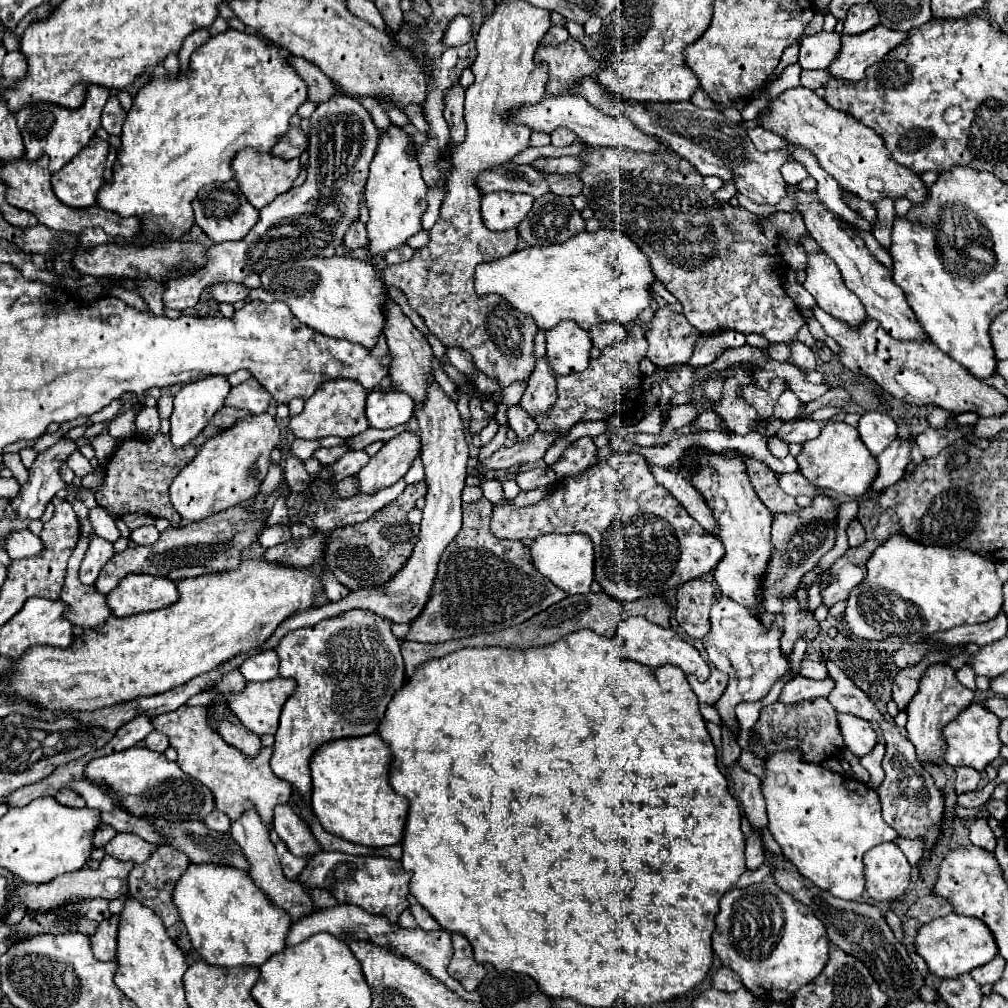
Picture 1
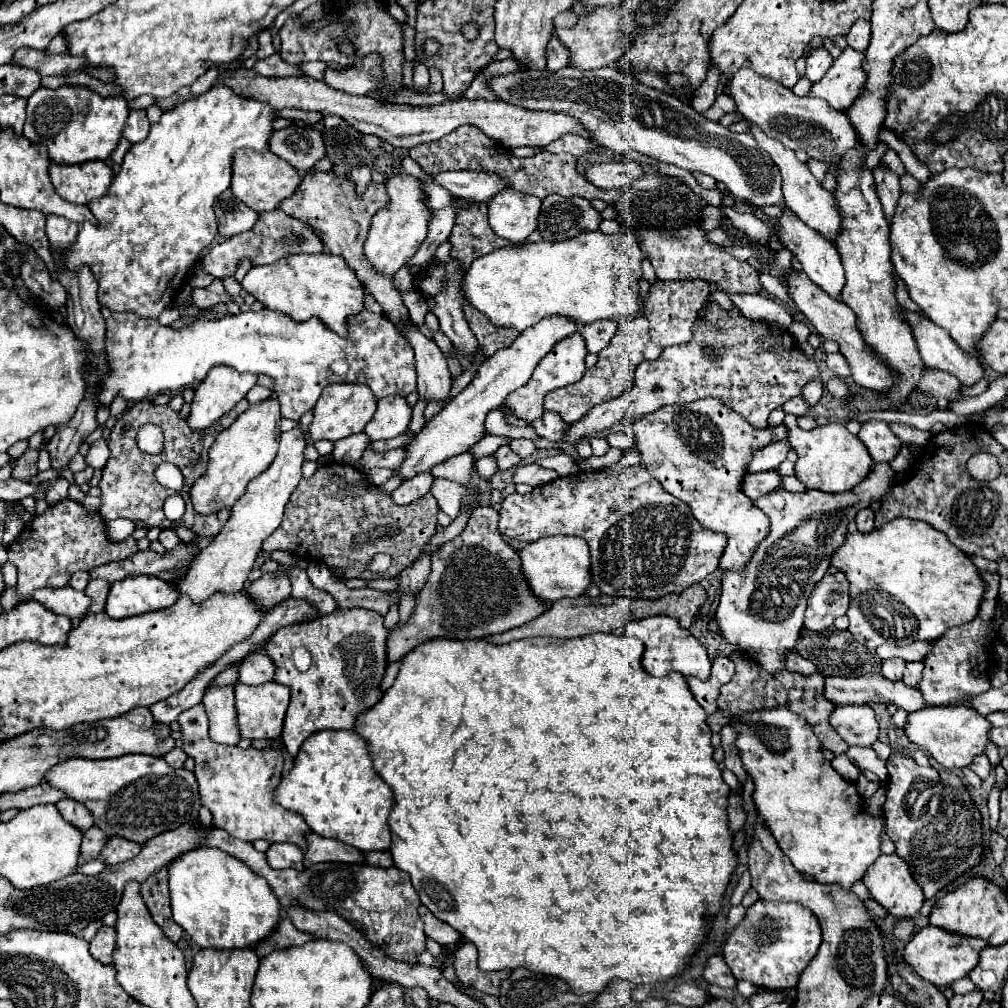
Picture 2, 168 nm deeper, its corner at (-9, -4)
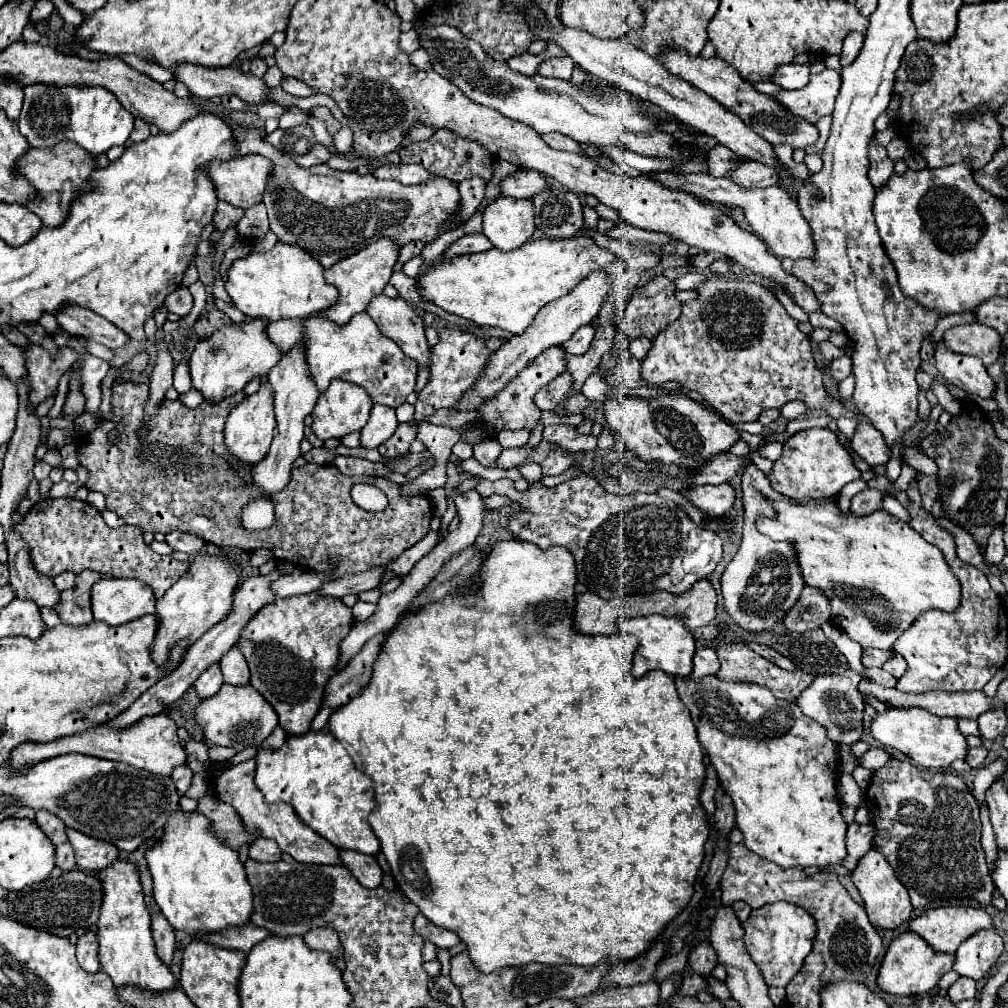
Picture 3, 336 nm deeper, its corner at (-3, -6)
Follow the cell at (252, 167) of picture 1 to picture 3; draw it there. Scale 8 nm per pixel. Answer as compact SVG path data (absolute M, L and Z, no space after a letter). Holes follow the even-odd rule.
M259 154L213 160L209 166L209 176L215 184L217 198L243 210L263 202L271 172L273 164Z

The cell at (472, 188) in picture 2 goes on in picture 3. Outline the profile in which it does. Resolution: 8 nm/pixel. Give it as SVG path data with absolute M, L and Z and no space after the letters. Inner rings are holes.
M385 164L373 172L375 178L385 178L385 180L397 180L401 184L419 184L429 178L439 178L435 174L429 174L423 166L417 164Z

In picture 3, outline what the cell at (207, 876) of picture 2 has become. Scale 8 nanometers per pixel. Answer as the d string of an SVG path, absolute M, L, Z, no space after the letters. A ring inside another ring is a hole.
M197 812L173 814L161 842L149 848L145 858L153 876L153 898L175 930L203 936L251 922L253 894L245 866L235 850L213 836L205 816Z

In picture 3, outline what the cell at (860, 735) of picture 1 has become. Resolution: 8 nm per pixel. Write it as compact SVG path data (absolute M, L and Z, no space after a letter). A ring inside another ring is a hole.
M853 668L843 672L843 676L819 676L813 680L813 684L799 696L797 704L803 710L805 716L813 718L821 726L825 726L827 736L835 744L855 744L861 740L863 734L863 700L857 692L857 682L863 674L857 674Z

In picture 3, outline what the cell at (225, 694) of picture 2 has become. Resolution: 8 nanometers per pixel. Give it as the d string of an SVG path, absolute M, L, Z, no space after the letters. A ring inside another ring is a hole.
M211 664L193 684L199 700L205 700L205 698L217 694L217 690L221 690L221 686L223 686L223 676L219 670L219 664Z

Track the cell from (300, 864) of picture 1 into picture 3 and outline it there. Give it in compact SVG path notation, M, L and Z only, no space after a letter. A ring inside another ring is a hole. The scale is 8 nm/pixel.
M257 838L251 848L249 848L249 856L257 862L279 862L281 860L281 848L277 846L277 842L273 840L267 840L267 838Z

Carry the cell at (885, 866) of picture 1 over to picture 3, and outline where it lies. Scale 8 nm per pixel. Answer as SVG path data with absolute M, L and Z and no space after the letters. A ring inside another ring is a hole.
M871 848L859 860L857 868L851 872L851 880L859 888L859 894L865 902L867 916L869 916L869 920L875 928L891 928L893 930L893 928L899 928L903 922L907 922L911 918L913 904L909 900L909 894L907 894L905 886L895 878L889 862L885 862L883 854L877 854L877 850Z

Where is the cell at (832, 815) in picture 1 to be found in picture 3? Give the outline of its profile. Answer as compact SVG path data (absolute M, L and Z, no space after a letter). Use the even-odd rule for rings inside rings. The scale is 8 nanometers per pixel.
M717 676L711 678L703 678L701 682L687 682L685 678L675 678L679 696L683 700L683 704L689 708L691 712L691 720L697 726L697 736L699 742L703 746L703 750L709 754L711 762L715 764L715 770L719 774L719 780L723 784L723 788L727 790L727 794L733 798L735 804L735 820L737 826L741 828L743 836L745 836L745 846L757 854L761 854L763 858L779 864L781 868L793 868L793 866L837 866L843 864L843 860L847 858L847 846L845 846L845 832L847 832L847 822L841 816L841 804L835 792L835 778L839 774L839 768L835 766L835 744L827 738L827 732L821 724L817 724L815 720L807 718L799 706L793 706L793 702L785 702L779 700L771 694L771 690L757 686L757 684L727 684L717 680Z

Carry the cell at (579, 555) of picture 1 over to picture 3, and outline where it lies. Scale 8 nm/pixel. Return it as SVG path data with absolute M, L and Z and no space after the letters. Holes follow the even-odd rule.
M521 540L499 542L487 554L487 560L483 562L481 578L483 578L483 582L481 582L475 596L443 598L441 602L427 604L425 608L417 610L415 614L411 612L407 618L397 622L395 630L385 640L385 646L383 646L383 650L381 650L381 654L375 662L373 678L371 678L369 686L363 690L363 694L355 696L349 704L341 706L337 712L331 714L329 730L347 748L347 752L353 758L355 766L359 770L363 770L375 782L375 808L369 814L369 824L371 824L375 836L381 842L381 852L385 854L385 858L391 866L391 874L393 874L397 886L407 894L407 898L415 906L419 906L421 914L427 920L431 920L435 926L441 926L445 930L453 930L467 944L467 950L469 950L469 956L471 956L473 964L479 970L483 970L483 974L489 974L489 972L495 972L495 970L501 970L501 968L525 966L529 962L539 962L539 964L547 964L547 966L561 966L561 964L595 966L599 960L607 960L611 968L617 966L619 962L631 962L631 960L643 956L647 950L651 950L651 946L663 934L663 930L689 906L689 902L693 898L693 886L697 882L701 864L705 860L703 846L709 838L711 824L709 824L705 808L699 800L701 788L703 788L703 782L705 782L705 764L703 764L701 744L697 742L697 730L693 730L689 710L685 710L685 704L681 702L681 698L677 694L677 686L675 686L673 676L665 674L663 670L661 672L649 672L643 678L635 678L631 674L633 652L639 644L637 638L633 638L629 634L621 634L621 632L617 632L615 636L581 636L573 630L571 616L573 616L573 608L575 608L577 570L575 570L573 554L569 554L569 550L565 550L563 546L551 546L549 550L541 550L539 546L529 544L529 542L521 542Z

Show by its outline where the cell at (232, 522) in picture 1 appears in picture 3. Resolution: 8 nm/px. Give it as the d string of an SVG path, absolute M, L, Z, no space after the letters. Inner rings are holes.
M83 570L77 576L75 586L61 592L61 602L55 606L55 612L59 614L59 618L65 624L81 626L81 624L89 624L93 620L91 602L89 602L89 590L97 580L101 580L99 572Z

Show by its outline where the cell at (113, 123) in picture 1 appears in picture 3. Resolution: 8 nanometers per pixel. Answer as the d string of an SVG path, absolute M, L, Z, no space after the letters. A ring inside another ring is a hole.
M141 118L135 120L135 128L131 132L131 142L143 142L149 136L149 124L141 122Z

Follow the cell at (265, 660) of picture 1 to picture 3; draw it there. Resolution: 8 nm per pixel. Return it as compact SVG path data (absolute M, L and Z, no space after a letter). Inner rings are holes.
M233 646L219 662L221 672L223 672L223 680L225 684L247 684L249 682L249 666L241 654L241 650L237 650L237 646Z

